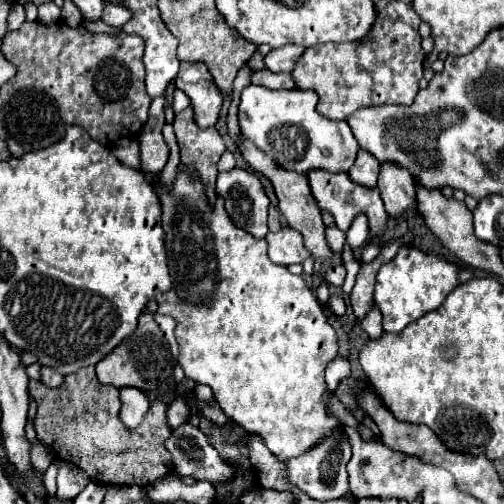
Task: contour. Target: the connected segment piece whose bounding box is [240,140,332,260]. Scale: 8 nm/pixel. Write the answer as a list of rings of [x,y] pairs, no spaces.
[[[242,140],[240,152],[242,152],[242,156],[246,158],[246,162],[248,162],[256,172],[264,174],[264,176],[272,182],[272,186],[274,186],[274,190],[276,190],[276,196],[278,196],[278,200],[280,200],[280,212],[284,214],[288,226],[302,234],[304,246],[306,246],[306,250],[310,252],[312,260],[330,260],[330,258],[332,258],[332,250],[330,250],[330,244],[328,244],[328,240],[326,240],[326,226],[324,226],[324,222],[322,222],[318,202],[314,200],[312,190],[310,190],[310,186],[308,186],[306,174],[288,172],[288,170],[276,166],[276,162],[274,162],[272,158],[268,158],[266,154],[260,154],[260,150],[256,150],[248,140]]]

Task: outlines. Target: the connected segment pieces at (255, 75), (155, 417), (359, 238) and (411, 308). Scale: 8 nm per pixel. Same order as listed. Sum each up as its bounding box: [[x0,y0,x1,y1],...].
[[250,68,294,88],[30,366,172,486],[346,216,368,248],[374,248,458,332]]

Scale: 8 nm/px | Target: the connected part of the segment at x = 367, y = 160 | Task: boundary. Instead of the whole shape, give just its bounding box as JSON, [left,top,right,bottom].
[348,150,380,188]

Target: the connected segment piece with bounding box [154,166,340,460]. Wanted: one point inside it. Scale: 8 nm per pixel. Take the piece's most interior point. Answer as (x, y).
(253, 332)

